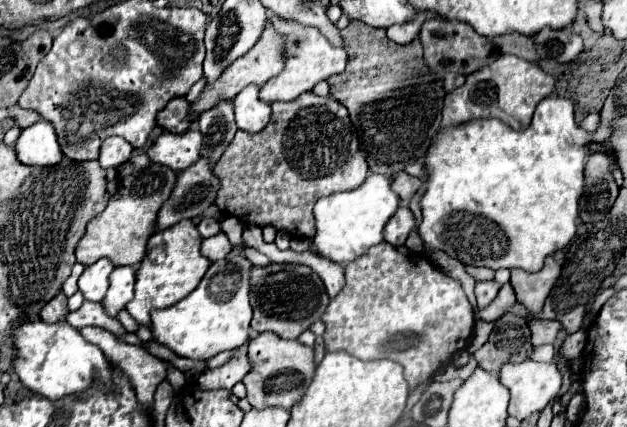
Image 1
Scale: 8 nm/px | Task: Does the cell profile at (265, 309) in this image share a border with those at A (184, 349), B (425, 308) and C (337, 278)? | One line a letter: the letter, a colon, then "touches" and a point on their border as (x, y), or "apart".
A: touches (249, 299)
B: touches (325, 309)
C: touches (319, 277)

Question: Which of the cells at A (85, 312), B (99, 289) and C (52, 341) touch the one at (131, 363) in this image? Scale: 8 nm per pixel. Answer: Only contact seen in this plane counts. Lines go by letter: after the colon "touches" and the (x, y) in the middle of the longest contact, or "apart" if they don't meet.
A: touches (101, 327)
B: apart
C: touches (94, 344)

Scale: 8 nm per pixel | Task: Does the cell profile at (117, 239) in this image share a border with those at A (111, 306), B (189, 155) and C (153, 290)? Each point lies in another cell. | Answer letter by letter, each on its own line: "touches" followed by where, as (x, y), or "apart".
A: touches (125, 265)
B: touches (164, 165)
C: touches (146, 251)

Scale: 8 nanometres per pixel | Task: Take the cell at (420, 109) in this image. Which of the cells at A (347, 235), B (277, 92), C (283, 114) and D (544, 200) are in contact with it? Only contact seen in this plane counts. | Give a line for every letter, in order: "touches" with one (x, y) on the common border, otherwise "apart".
A: touches (380, 173)
B: touches (345, 64)
C: touches (354, 128)
D: touches (431, 142)

